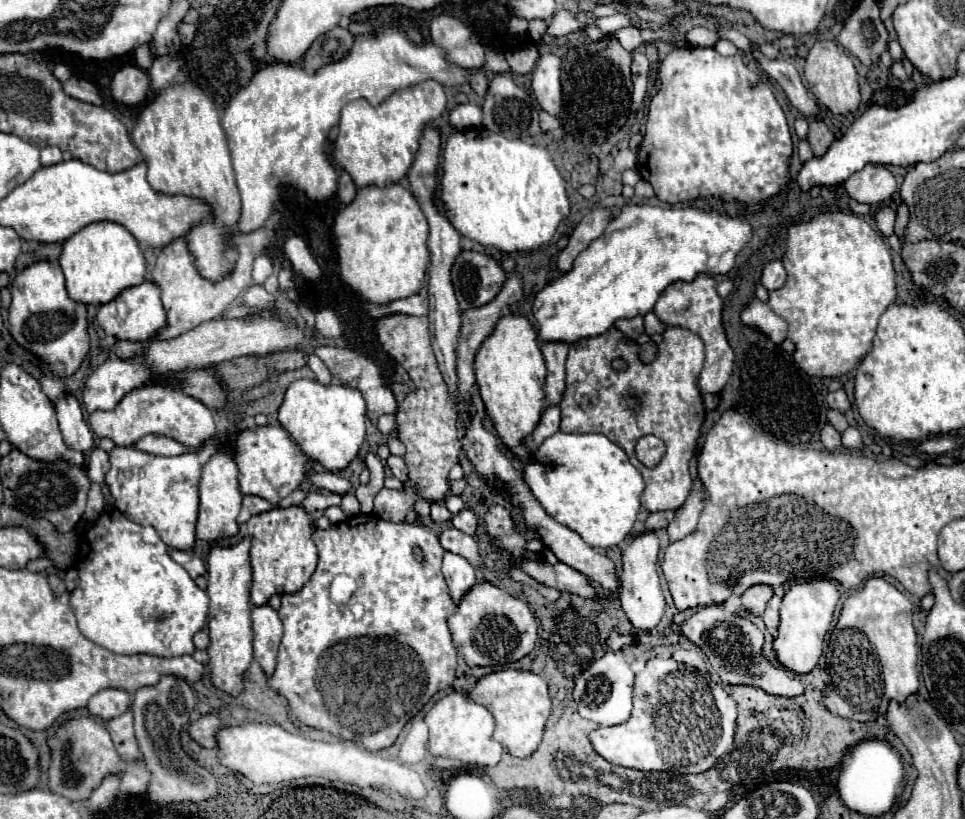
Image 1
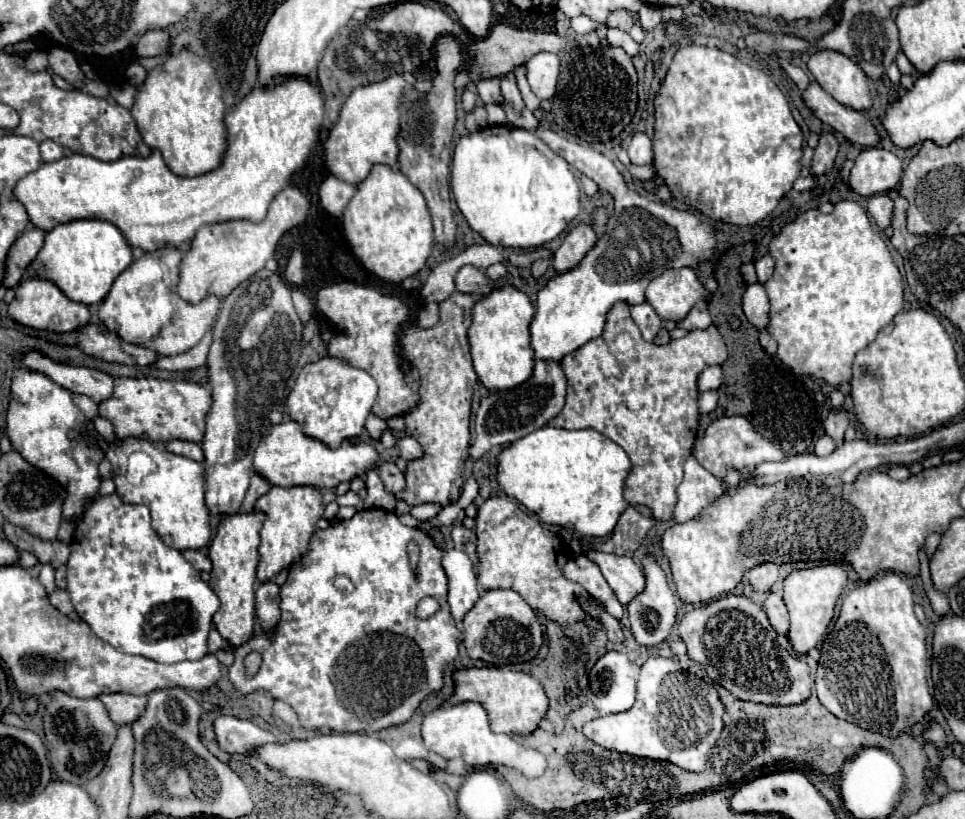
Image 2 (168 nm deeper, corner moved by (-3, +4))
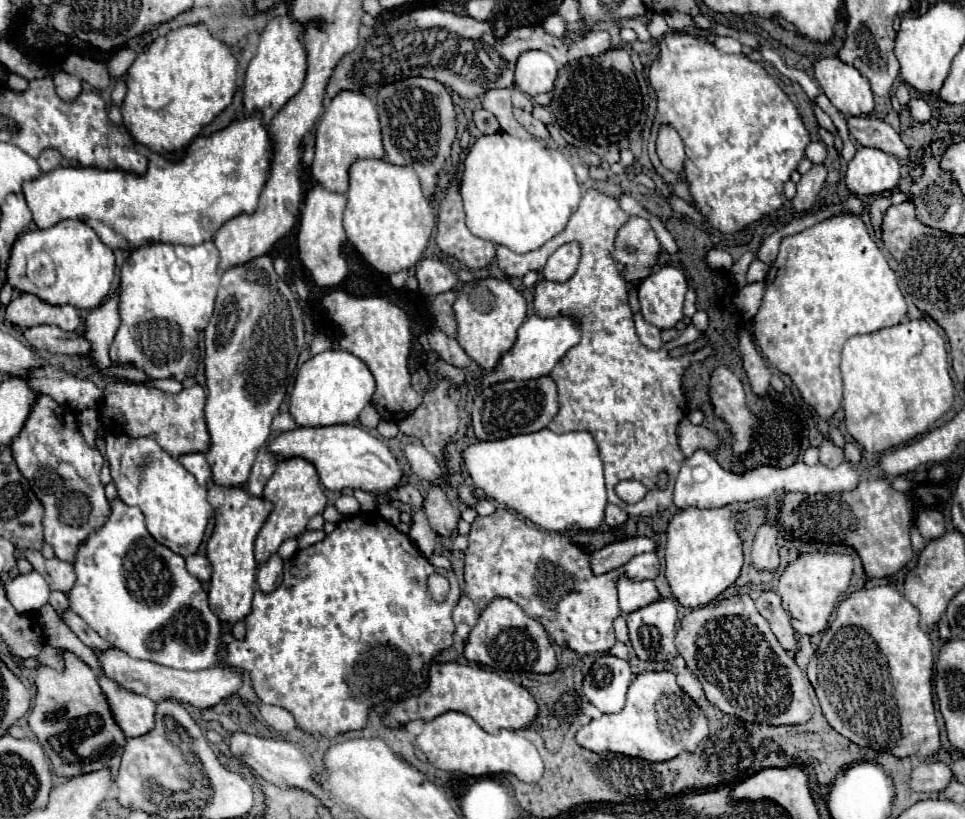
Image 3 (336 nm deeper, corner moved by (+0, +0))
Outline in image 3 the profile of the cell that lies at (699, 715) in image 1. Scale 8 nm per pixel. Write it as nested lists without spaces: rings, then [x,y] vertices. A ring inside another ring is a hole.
[[[661,670],[661,672],[645,672],[639,674],[627,692],[627,700],[625,700],[625,708],[617,714],[601,714],[599,718],[591,720],[587,726],[583,726],[577,732],[577,742],[597,754],[603,752],[617,752],[617,754],[625,754],[625,756],[635,756],[635,758],[643,758],[649,762],[665,762],[675,758],[677,754],[685,752],[685,750],[695,750],[697,744],[709,734],[707,730],[707,720],[701,714],[701,710],[697,708],[697,704],[677,686],[675,682],[675,674],[669,670]]]

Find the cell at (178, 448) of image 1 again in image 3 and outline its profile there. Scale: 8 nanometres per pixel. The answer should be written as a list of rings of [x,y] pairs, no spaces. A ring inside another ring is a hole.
[[[201,452],[185,454],[185,456],[179,458],[179,462],[185,466],[187,472],[191,472],[197,478],[197,484],[199,486],[205,486],[207,480],[211,478],[211,466],[209,466],[205,454],[201,454]]]

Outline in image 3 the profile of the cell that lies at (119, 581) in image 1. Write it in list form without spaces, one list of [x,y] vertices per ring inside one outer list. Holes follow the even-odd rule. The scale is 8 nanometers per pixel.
[[[115,498],[111,502],[109,520],[79,548],[73,566],[77,572],[77,582],[69,592],[69,606],[113,648],[119,648],[133,658],[179,670],[225,666],[225,660],[219,656],[221,620],[211,612],[207,592],[203,590],[201,582],[187,572],[185,558],[159,544],[147,532],[143,512],[139,508],[127,506]]]

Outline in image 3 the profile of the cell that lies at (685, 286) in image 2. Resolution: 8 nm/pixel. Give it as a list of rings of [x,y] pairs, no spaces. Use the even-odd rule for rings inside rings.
[[[663,266],[639,284],[639,304],[645,322],[657,328],[673,328],[683,318],[687,278],[677,266]]]

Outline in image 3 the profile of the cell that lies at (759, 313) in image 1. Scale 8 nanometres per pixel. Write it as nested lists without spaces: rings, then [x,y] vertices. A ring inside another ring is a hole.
[[[755,282],[755,284],[747,284],[745,288],[741,288],[737,292],[737,300],[735,306],[739,308],[739,312],[743,314],[745,320],[751,320],[757,314],[757,308],[761,304],[761,298],[765,294],[765,286]]]

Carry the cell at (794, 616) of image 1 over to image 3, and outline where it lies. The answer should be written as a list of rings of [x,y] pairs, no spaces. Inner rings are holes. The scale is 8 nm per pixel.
[[[807,552],[787,566],[779,580],[777,592],[785,604],[785,610],[793,618],[793,628],[797,628],[801,636],[813,636],[825,630],[837,598],[849,588],[851,574],[853,558],[837,552]]]

